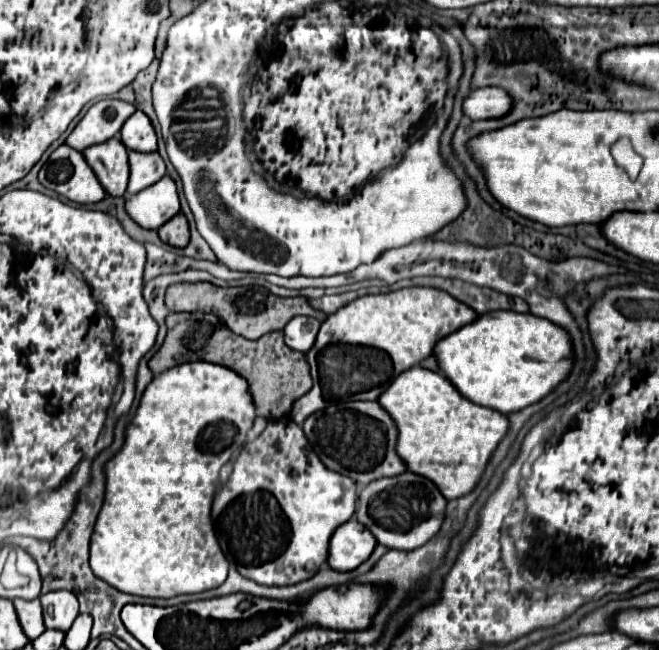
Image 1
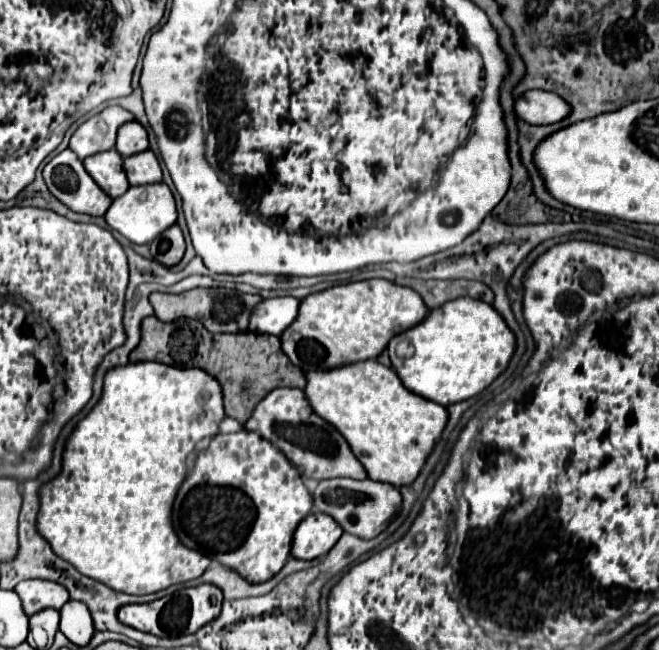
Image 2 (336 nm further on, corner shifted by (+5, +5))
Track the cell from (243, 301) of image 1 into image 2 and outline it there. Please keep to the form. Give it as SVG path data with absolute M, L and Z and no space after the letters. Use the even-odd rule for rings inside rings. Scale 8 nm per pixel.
M193 288L183 294L153 292L149 296L149 302L155 308L155 316L159 320L171 322L177 318L197 318L209 332L245 332L249 326L251 312L261 300L263 298L257 294L243 294L243 292L225 290L225 288Z

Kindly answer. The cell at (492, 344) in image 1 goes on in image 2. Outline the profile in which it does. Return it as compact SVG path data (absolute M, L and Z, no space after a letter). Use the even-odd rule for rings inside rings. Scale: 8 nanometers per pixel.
M475 298L445 302L441 310L431 310L425 322L393 336L387 346L393 370L411 392L425 396L441 406L451 406L473 398L497 380L509 366L517 340L503 316Z

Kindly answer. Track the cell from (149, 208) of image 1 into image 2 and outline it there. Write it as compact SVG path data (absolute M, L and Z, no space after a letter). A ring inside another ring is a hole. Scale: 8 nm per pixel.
M165 182L159 184L147 184L147 186L131 186L123 196L115 198L109 206L105 220L109 228L123 234L133 244L151 244L163 230L175 224L177 210L175 210L175 198Z

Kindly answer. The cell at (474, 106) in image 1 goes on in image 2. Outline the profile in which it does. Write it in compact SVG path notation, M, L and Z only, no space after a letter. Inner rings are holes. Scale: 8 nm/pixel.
M527 90L513 102L517 118L527 124L553 124L569 114L569 104L553 92Z

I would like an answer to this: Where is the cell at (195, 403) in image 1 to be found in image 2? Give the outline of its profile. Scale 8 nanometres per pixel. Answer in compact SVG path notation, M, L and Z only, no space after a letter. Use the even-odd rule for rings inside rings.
M135 362L135 364L111 368L105 374L103 396L101 396L99 404L75 426L73 434L67 440L61 474L41 488L41 514L37 516L37 530L41 532L41 536L47 542L51 542L53 552L59 554L61 558L65 558L69 564L73 564L81 574L85 574L93 580L99 580L119 592L153 594L153 592L165 590L173 584L181 584L181 582L199 578L209 568L211 558L207 558L205 554L199 554L197 550L185 548L181 544L181 540L173 528L173 522L171 522L171 512L173 512L173 502L175 502L177 490L181 488L181 482L187 476L187 464L185 464L187 454L195 448L195 444L199 440L217 436L219 424L223 418L225 418L225 410L223 410L223 392L221 392L219 380L201 368L173 368L173 366L167 366L161 362Z

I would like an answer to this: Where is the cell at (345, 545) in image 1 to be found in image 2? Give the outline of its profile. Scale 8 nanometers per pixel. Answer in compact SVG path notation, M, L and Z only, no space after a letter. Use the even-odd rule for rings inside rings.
M311 512L309 518L305 518L305 522L301 522L295 530L291 556L299 560L321 558L337 544L341 536L341 526L329 514Z

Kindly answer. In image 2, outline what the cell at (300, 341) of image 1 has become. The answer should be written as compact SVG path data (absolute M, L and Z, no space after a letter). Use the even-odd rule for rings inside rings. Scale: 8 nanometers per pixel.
M285 296L285 298L269 298L259 302L251 314L249 330L265 332L273 336L281 336L297 318L299 300Z

